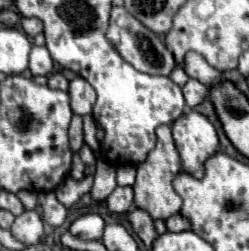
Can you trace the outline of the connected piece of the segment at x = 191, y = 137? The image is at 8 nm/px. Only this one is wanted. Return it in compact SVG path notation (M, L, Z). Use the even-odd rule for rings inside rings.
M196 110L182 114L174 122L172 138L182 158L184 172L196 178L204 176L204 164L208 156L220 152L220 140L214 124Z

